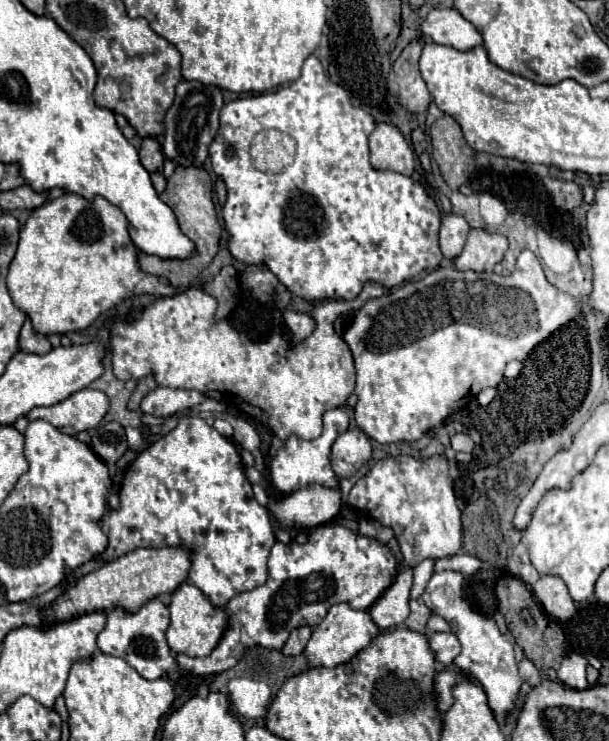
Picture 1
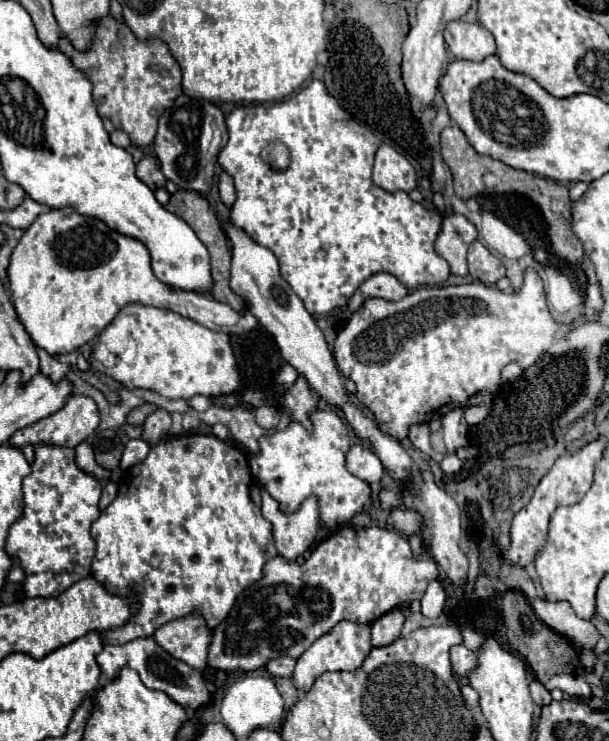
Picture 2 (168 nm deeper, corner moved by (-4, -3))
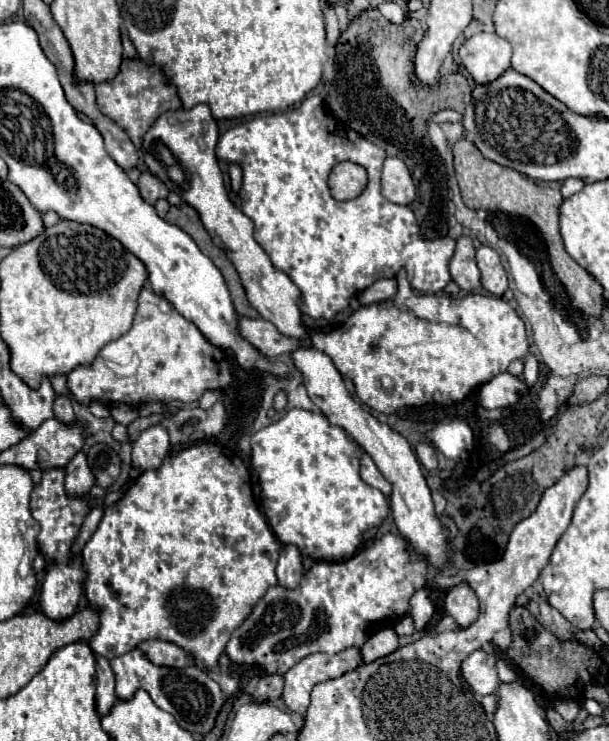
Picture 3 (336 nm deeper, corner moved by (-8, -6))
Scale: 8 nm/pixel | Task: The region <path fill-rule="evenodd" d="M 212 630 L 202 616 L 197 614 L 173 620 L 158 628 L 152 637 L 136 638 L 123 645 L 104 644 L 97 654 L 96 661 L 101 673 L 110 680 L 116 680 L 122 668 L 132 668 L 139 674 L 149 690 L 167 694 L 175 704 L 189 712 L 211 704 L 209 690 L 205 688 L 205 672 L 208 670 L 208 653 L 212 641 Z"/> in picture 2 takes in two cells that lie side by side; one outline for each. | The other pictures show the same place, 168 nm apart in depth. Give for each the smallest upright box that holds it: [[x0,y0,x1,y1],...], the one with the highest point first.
[[152,614,212,672],[96,637,212,712]]

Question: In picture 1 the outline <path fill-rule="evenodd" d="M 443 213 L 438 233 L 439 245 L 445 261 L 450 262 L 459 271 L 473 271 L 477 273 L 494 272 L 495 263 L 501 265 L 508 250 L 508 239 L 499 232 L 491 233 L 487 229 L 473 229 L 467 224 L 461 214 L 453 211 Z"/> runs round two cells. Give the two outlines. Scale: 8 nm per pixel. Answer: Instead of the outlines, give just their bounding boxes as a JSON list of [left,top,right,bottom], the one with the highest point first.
[[438,211,471,262],[450,228,507,272]]

